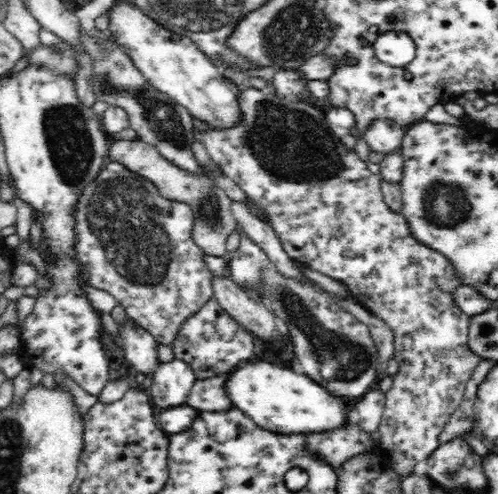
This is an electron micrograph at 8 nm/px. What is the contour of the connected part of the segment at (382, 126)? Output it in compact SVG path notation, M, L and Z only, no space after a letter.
M388 119L373 120L364 131L362 138L368 143L372 152L385 156L401 152L405 129Z

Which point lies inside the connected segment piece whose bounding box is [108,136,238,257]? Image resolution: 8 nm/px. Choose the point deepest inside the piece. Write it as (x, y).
(214, 219)

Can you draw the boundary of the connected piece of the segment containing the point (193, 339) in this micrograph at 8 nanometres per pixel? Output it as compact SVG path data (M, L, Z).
M216 297L204 303L192 316L188 317L179 328L176 338L171 344L176 358L184 359L195 371L196 379L204 380L217 376L224 376L238 363L245 359L254 358L254 335L245 329L230 313L220 307Z

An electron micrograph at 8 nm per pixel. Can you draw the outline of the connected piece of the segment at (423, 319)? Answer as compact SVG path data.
M249 85L238 90L237 106L236 123L220 130L211 128L207 133L194 130L195 140L204 144L220 171L262 209L290 258L344 284L352 299L366 296L370 300L366 304L372 304L367 309L392 329L393 358L399 368L392 376L390 390L385 392L386 406L377 439L400 478L414 473L415 466L441 443L440 433L465 399L466 382L482 360L468 346L471 316L456 305L452 295L463 284L463 278L447 255L424 245L411 233L401 211L388 207L383 200L380 174L372 174L354 150L348 148L346 154L338 132L327 122L323 106L280 97Z

